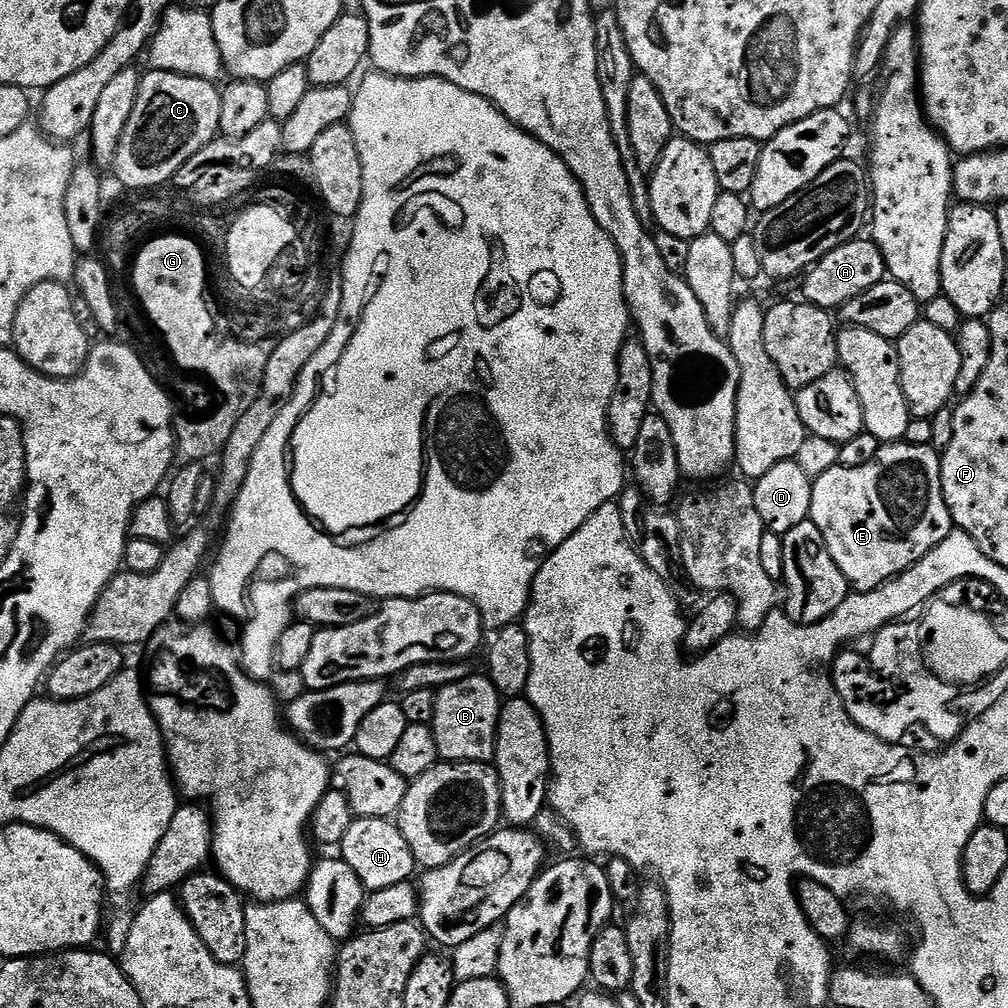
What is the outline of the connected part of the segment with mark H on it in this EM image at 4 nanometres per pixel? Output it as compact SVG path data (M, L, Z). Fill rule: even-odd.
M365 816L353 819L350 830L346 830L346 838L342 838L342 842L338 845L338 852L350 866L350 870L354 870L354 874L358 874L362 886L368 892L386 890L386 886L398 886L398 882L412 880L414 876L412 871L417 871L418 868L414 854L410 850L410 842L406 842L406 838L402 838L400 827L391 819L379 820Z

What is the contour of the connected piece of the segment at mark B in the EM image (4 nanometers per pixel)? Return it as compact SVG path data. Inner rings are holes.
M484 674L467 676L462 682L447 684L436 692L436 713L432 733L444 762L492 762L496 758L496 731L500 721L502 697Z

